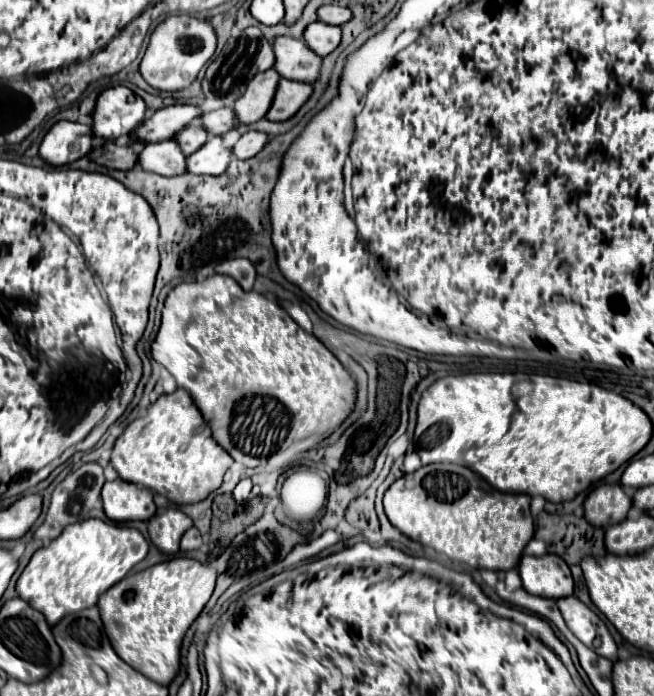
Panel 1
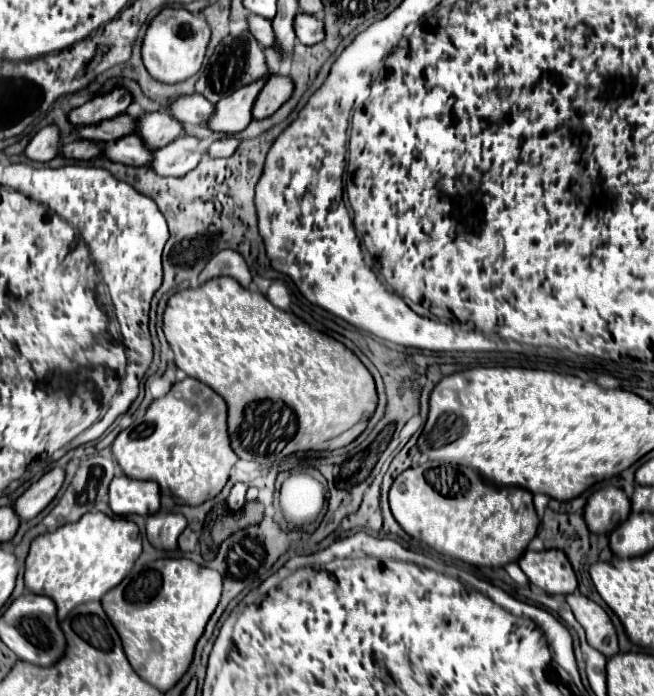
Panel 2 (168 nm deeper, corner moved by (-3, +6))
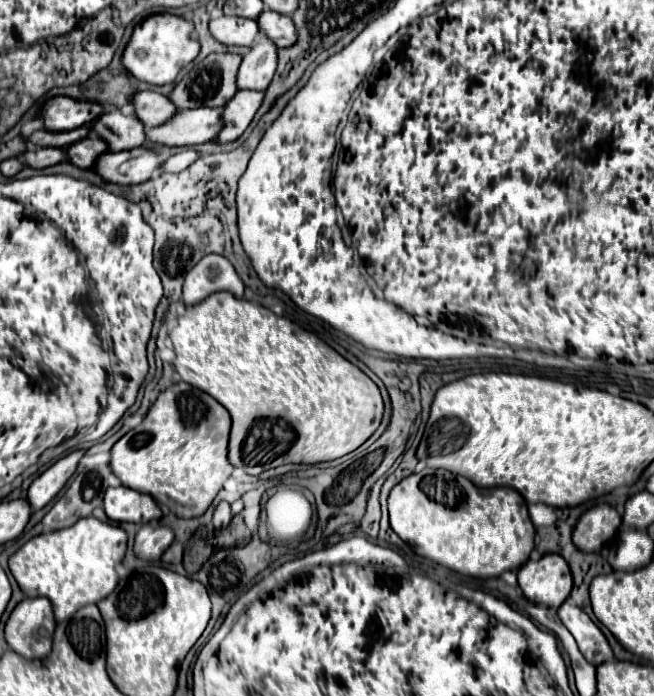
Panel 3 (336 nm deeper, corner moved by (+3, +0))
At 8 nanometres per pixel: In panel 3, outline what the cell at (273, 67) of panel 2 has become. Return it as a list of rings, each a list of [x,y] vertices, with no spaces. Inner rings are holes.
[[[262,35],[262,41],[254,45],[252,51],[242,57],[242,63],[236,75],[236,87],[264,91],[266,85],[270,85],[274,77],[276,51],[278,47],[268,37]]]

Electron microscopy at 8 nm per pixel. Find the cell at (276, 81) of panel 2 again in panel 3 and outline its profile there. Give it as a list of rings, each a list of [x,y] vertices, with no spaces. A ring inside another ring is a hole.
[[[238,91],[224,107],[222,107],[222,129],[214,143],[232,143],[236,141],[244,129],[250,125],[254,113],[262,103],[262,91]]]

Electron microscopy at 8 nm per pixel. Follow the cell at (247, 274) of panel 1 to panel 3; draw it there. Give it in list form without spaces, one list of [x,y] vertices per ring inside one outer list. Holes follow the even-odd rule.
[[[206,255],[188,271],[182,299],[186,307],[190,307],[218,291],[228,291],[236,299],[242,299],[244,285],[238,273],[232,269],[230,261],[226,261],[226,257]]]

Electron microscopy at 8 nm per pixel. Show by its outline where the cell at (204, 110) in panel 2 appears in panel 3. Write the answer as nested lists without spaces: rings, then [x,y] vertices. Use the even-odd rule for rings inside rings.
[[[136,91],[130,97],[130,103],[134,107],[134,115],[144,123],[146,129],[162,125],[162,121],[168,121],[176,113],[174,103],[154,91]]]

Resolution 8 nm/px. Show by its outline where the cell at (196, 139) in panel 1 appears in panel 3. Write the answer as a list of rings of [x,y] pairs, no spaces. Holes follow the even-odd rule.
[[[120,109],[102,113],[102,117],[98,117],[90,125],[90,133],[104,139],[108,151],[134,149],[146,141],[144,125],[134,115],[132,117],[122,115]]]

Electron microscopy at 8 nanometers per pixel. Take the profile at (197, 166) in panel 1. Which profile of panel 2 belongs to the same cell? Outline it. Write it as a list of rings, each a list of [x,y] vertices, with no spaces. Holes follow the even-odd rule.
[[[182,137],[168,147],[156,149],[154,161],[150,167],[160,175],[182,177],[188,171],[192,171],[206,155],[208,155],[208,149],[200,143],[198,137]]]

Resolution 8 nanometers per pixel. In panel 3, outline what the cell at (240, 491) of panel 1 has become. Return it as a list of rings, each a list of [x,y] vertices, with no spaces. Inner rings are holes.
[[[226,501],[218,503],[216,511],[214,511],[214,517],[212,517],[212,523],[214,523],[214,529],[222,529],[226,527],[228,523],[232,521],[232,513],[230,513],[230,505]]]

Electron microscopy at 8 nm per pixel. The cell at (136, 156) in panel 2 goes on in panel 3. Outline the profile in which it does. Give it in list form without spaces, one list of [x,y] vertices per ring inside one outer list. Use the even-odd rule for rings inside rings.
[[[88,135],[66,149],[66,159],[80,169],[90,169],[98,159],[98,155],[102,155],[104,151],[106,151],[106,143],[100,137]]]

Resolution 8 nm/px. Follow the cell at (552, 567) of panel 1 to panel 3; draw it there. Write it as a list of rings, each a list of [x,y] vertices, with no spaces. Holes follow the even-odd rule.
[[[544,555],[540,561],[528,561],[518,569],[518,585],[528,601],[556,609],[564,603],[564,599],[572,591],[570,567],[566,565],[564,557],[560,557],[560,555]]]

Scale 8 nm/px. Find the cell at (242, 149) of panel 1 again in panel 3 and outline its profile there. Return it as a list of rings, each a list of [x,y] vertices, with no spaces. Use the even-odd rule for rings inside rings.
[[[182,151],[182,153],[178,153],[178,155],[172,155],[172,157],[168,157],[162,165],[160,165],[160,171],[168,171],[168,173],[178,173],[178,171],[182,171],[182,169],[186,169],[186,165],[190,165],[192,161],[196,161],[196,157],[198,157],[198,153],[196,151]]]

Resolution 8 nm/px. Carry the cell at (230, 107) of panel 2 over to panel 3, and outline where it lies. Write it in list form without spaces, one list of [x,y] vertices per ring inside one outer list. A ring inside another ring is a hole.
[[[206,107],[178,109],[170,117],[170,121],[154,129],[148,129],[146,139],[168,147],[190,147],[214,141],[222,125],[220,115],[222,109],[206,109]]]

